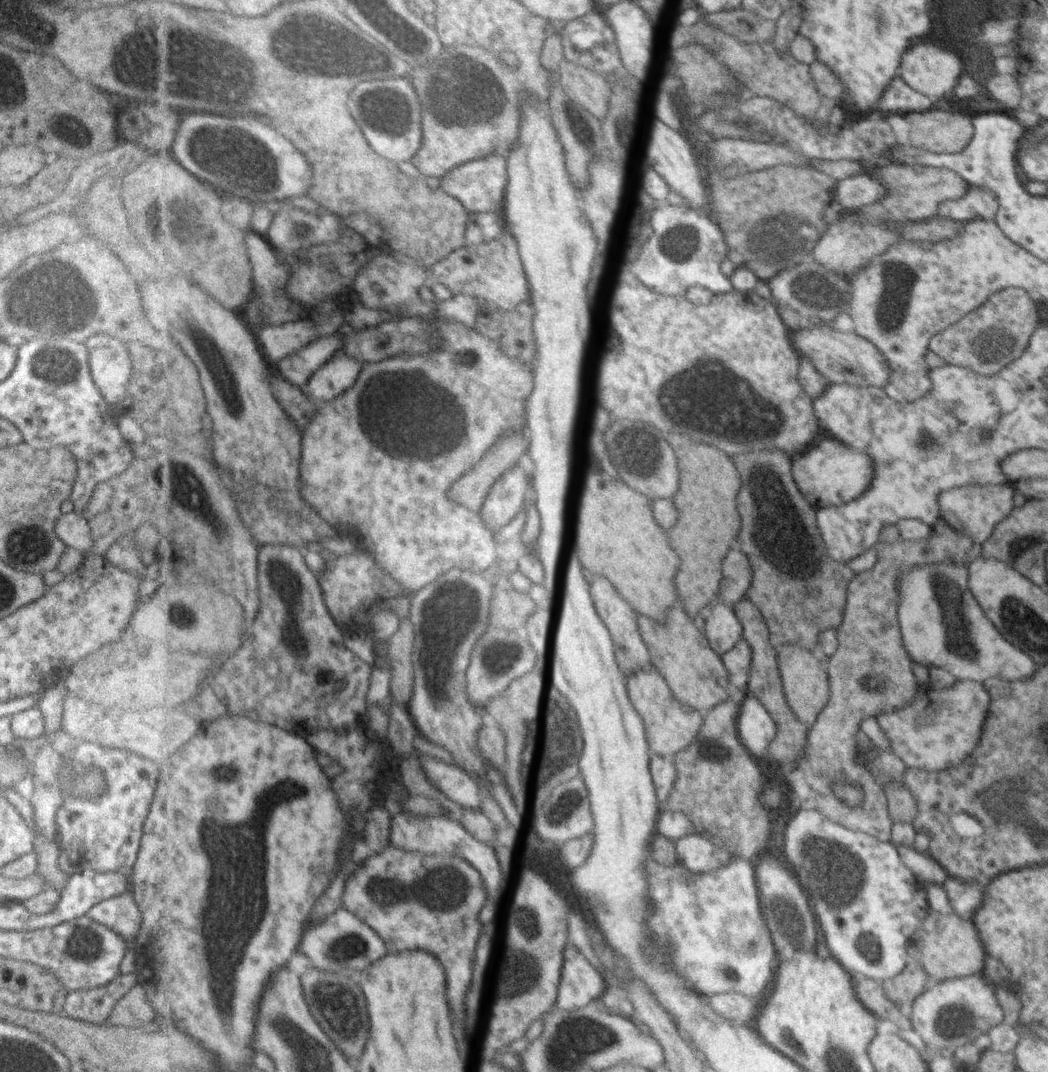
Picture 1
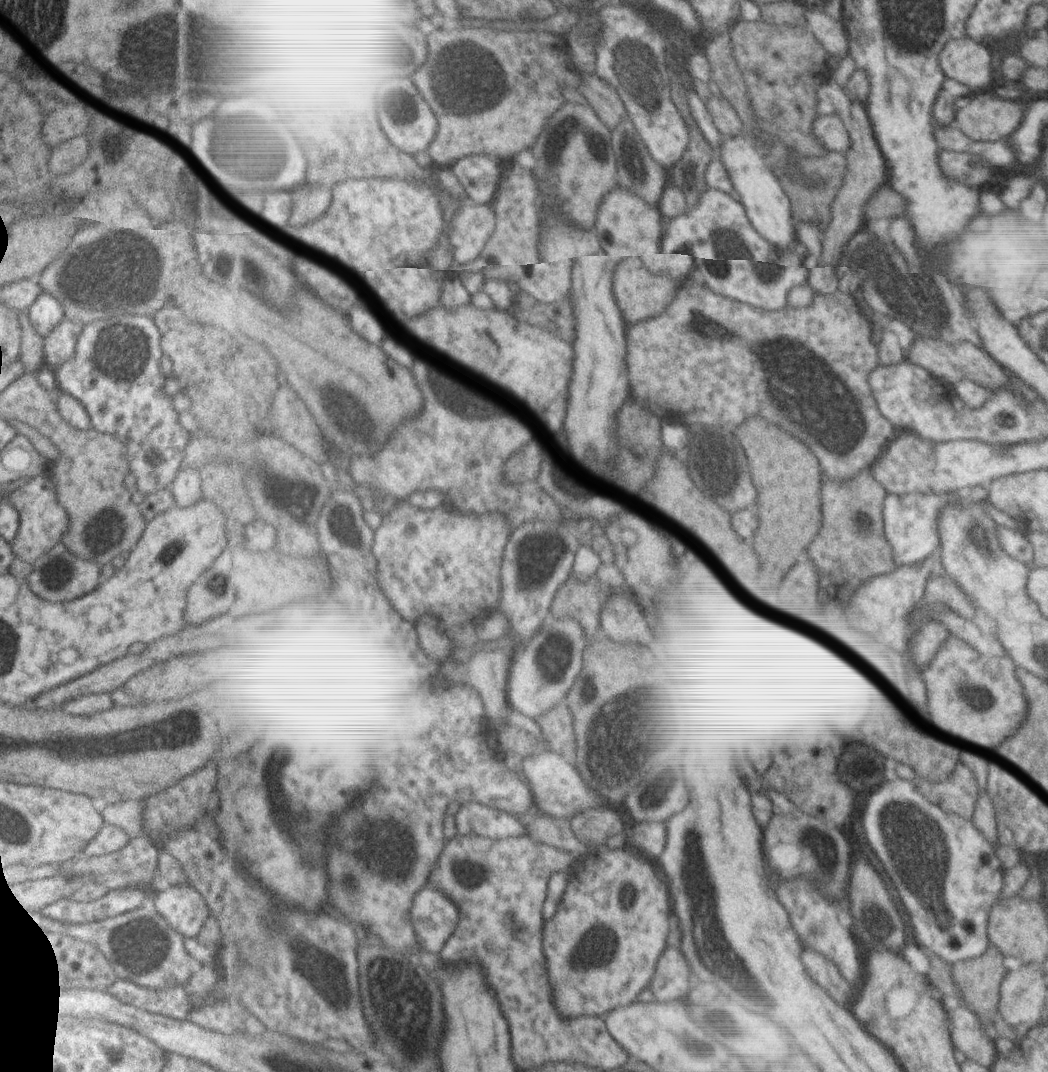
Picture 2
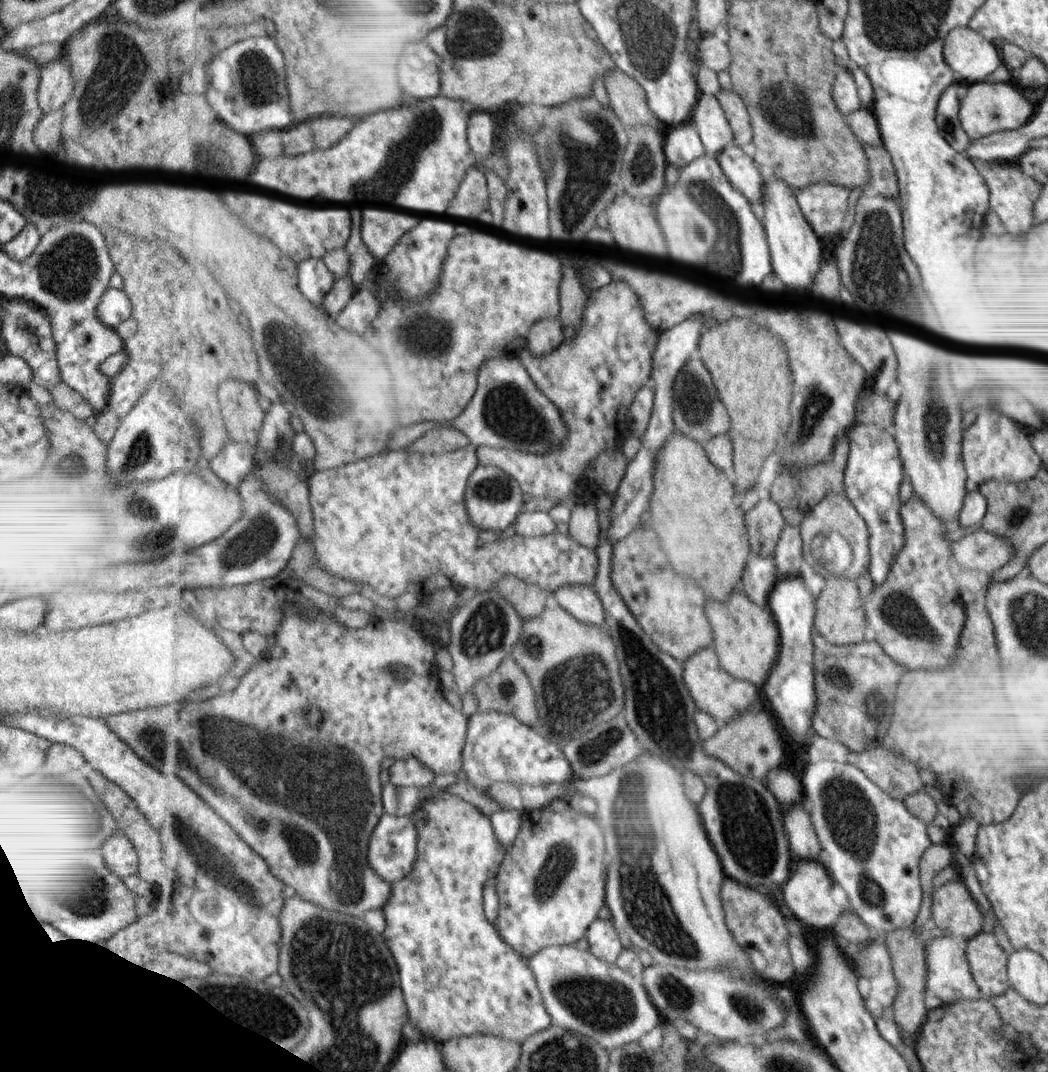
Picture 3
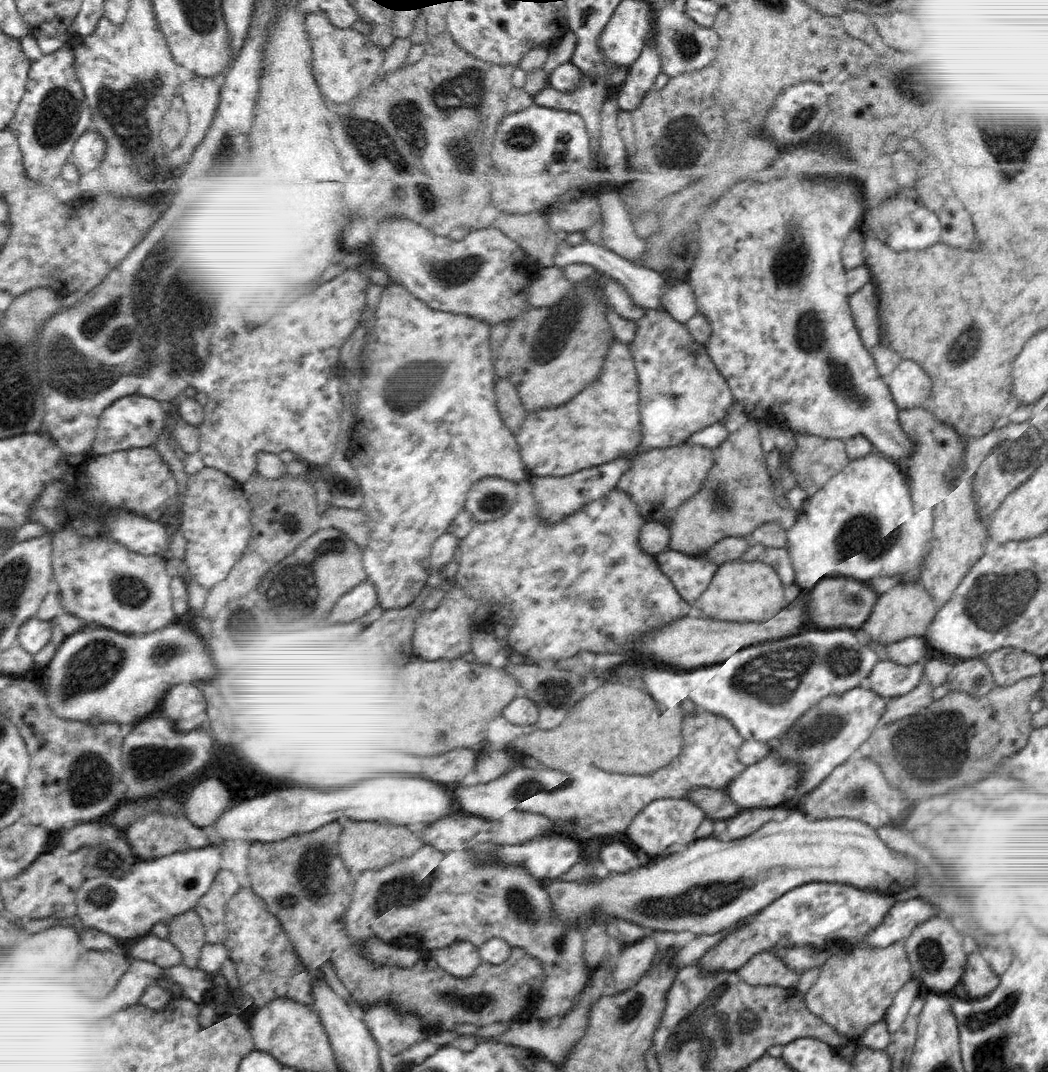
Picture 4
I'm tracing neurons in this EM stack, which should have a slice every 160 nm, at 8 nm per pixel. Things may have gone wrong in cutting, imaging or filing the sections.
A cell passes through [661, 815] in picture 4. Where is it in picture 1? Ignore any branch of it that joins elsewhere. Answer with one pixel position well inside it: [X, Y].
[956, 436]

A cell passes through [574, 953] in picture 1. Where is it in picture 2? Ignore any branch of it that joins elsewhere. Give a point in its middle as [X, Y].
[672, 981]

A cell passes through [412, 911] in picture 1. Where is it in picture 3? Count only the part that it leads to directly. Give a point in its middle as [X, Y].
[461, 979]

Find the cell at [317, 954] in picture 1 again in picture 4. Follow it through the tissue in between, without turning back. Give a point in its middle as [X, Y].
[135, 423]

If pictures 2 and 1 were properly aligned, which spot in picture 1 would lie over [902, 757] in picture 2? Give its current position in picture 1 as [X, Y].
[814, 787]

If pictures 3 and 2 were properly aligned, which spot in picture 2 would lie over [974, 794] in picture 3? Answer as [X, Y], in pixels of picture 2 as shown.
[1042, 817]

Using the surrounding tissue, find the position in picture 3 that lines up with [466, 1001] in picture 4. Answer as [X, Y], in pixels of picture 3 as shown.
[1015, 556]

